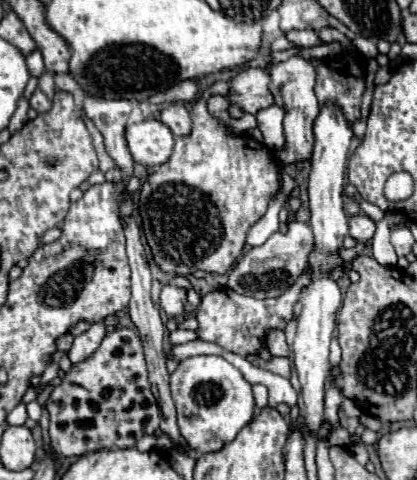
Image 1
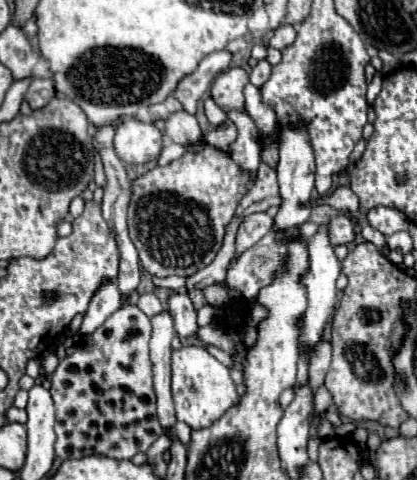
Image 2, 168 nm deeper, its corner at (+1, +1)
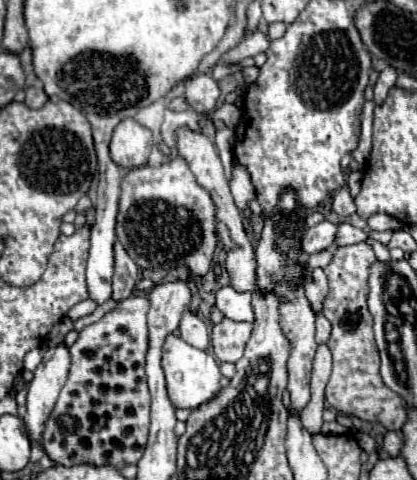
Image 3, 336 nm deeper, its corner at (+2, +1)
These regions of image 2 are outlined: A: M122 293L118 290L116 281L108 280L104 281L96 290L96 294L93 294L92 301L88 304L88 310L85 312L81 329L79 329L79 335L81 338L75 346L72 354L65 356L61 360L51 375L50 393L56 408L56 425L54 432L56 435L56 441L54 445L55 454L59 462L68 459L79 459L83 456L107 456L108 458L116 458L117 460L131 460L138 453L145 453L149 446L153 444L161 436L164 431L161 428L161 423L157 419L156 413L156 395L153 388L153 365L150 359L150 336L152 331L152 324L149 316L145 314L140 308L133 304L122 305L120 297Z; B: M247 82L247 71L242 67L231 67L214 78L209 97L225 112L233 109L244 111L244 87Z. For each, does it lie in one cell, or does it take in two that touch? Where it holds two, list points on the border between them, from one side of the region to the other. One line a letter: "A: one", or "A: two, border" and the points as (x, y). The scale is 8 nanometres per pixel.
A: two, border (122, 305), (113, 311), (93, 331), (81, 337)
B: one

